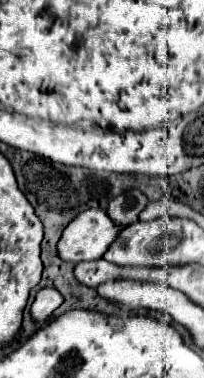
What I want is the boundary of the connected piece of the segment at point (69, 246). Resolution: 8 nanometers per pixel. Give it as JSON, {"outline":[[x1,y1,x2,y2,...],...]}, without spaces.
{"outline":[[86,209,76,215,64,229,58,243,58,255,72,263,100,259,110,243,118,239,122,229,124,227,110,221,106,209]]}

